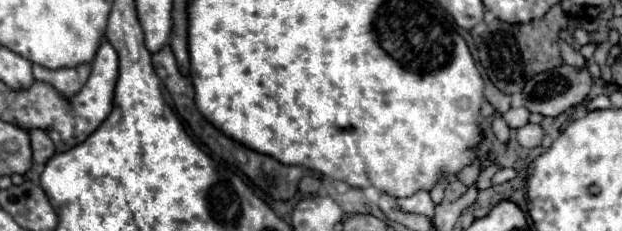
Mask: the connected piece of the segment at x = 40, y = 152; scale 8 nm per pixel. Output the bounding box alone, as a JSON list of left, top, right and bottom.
[29,129,55,165]

